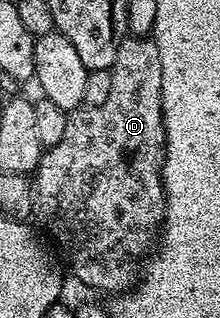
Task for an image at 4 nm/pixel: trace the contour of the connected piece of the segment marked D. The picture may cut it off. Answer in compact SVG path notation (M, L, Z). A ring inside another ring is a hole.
M128 35L123 38L118 47L118 55L114 59L111 67L112 83L110 95L106 98L106 103L98 107L84 105L79 109L73 109L68 113L66 119L66 132L62 135L62 140L54 143L54 147L44 149L40 155L40 164L34 170L34 217L44 224L44 229L52 233L54 240L60 244L60 249L64 252L64 257L68 260L68 265L72 268L72 273L84 285L89 285L92 289L101 289L104 293L119 295L129 288L137 280L138 265L136 269L135 261L147 254L153 248L157 240L157 230L161 228L164 220L164 180L161 171L164 170L164 108L162 107L162 59L158 55L158 47L155 40L148 37L136 37Z

